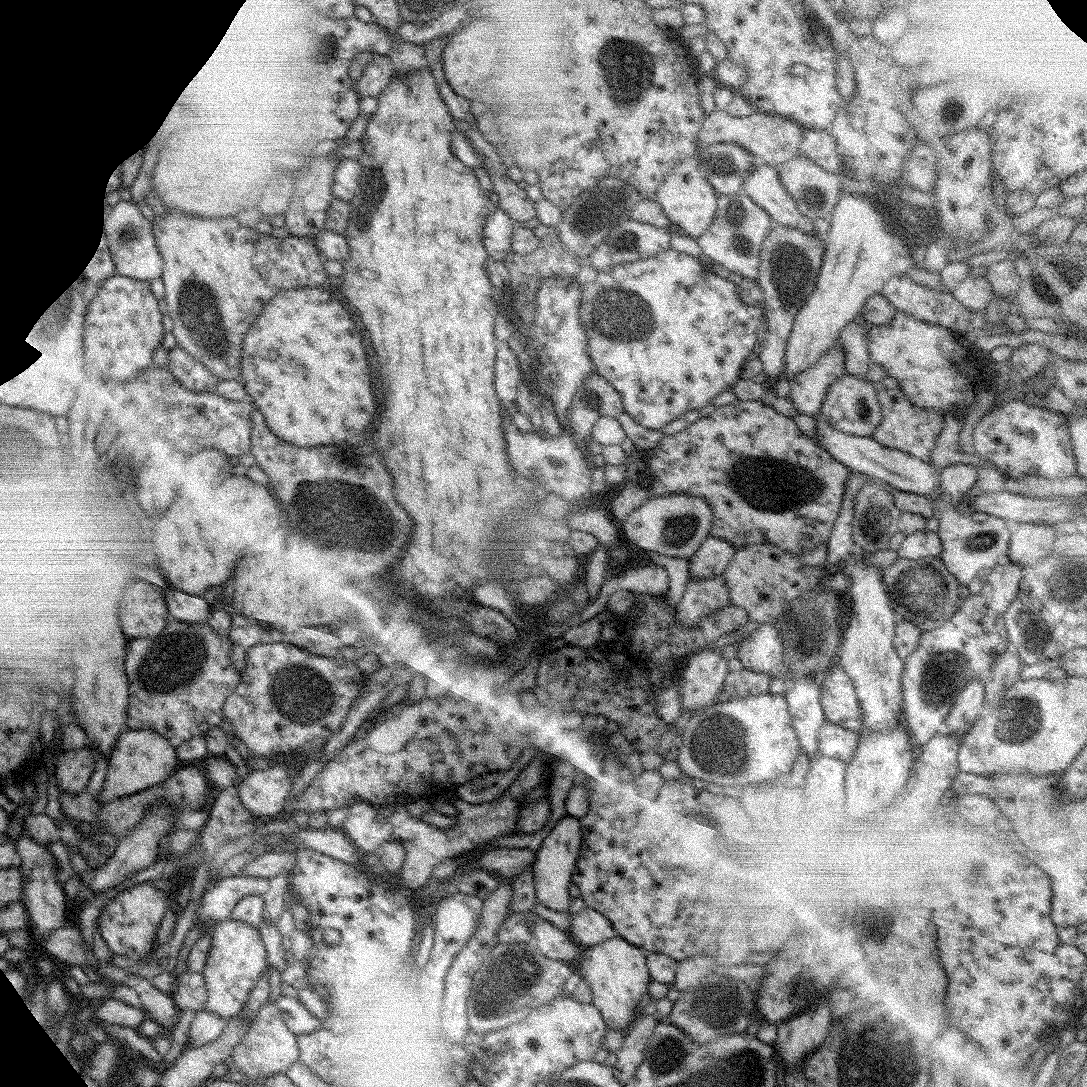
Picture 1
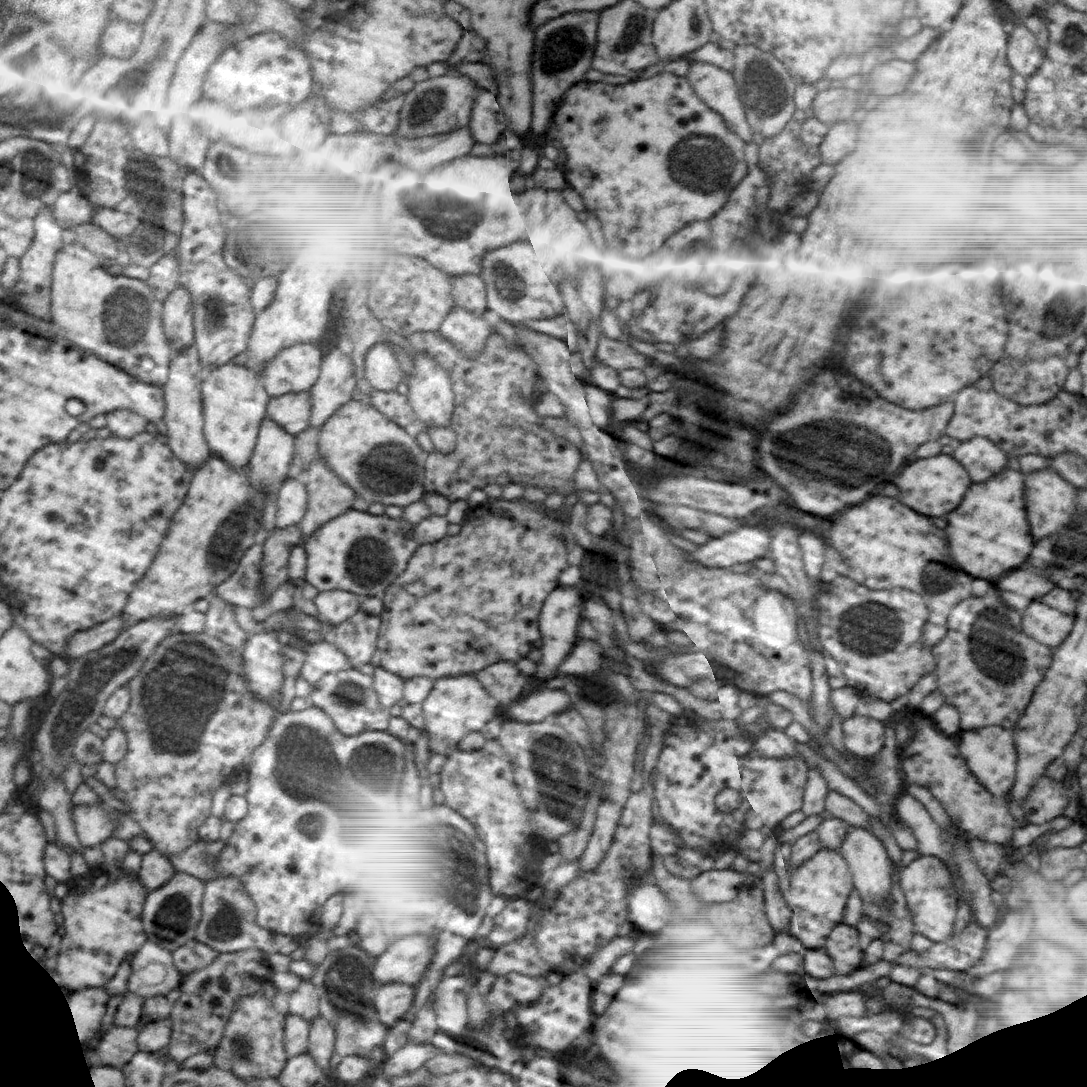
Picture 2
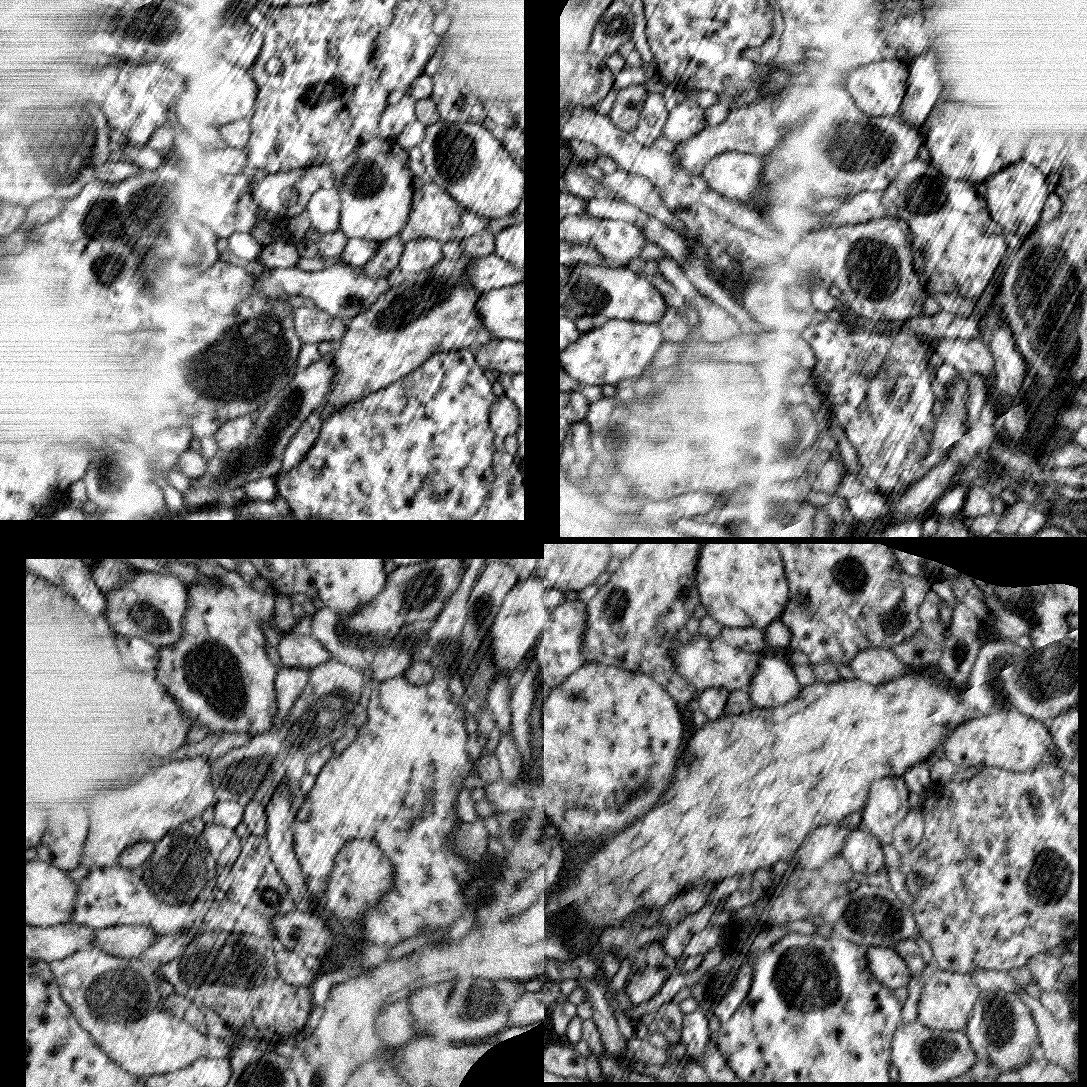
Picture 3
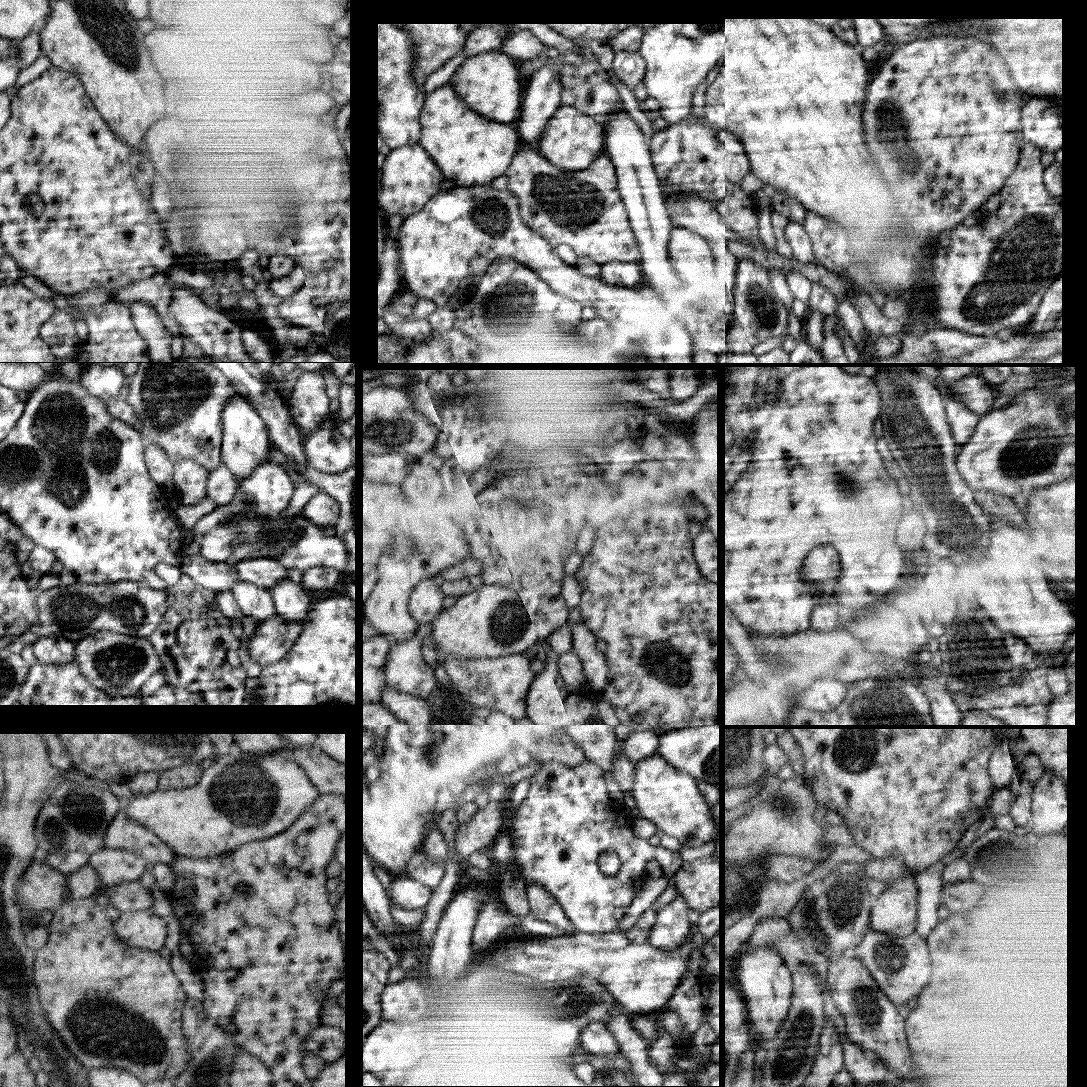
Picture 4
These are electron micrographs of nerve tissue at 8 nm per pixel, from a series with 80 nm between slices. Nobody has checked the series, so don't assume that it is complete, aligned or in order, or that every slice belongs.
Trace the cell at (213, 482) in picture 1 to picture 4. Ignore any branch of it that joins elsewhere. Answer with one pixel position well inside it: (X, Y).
(1049, 55)

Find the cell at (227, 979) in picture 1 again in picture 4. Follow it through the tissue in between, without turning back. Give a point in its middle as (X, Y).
(670, 799)

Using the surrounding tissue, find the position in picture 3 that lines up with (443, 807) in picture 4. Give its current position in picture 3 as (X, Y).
(831, 423)

